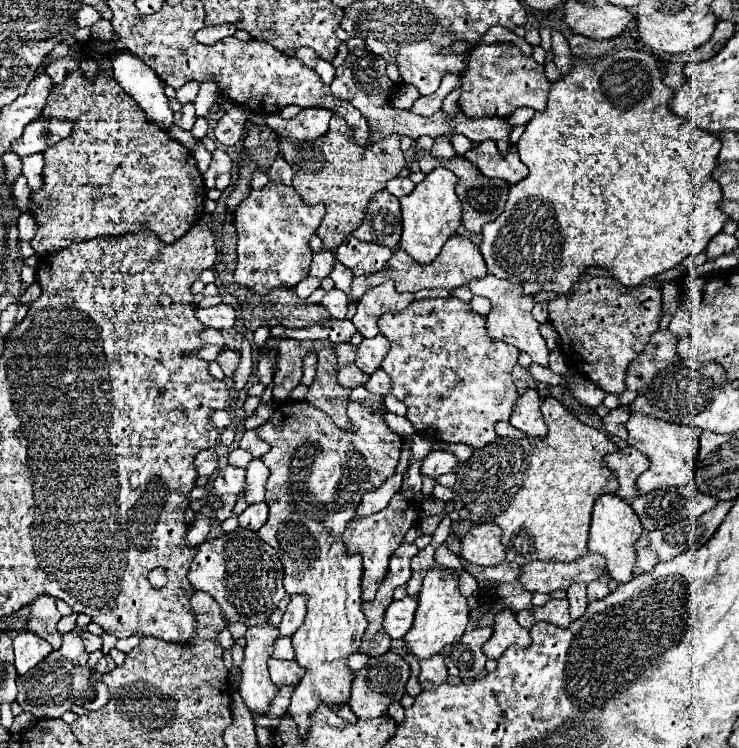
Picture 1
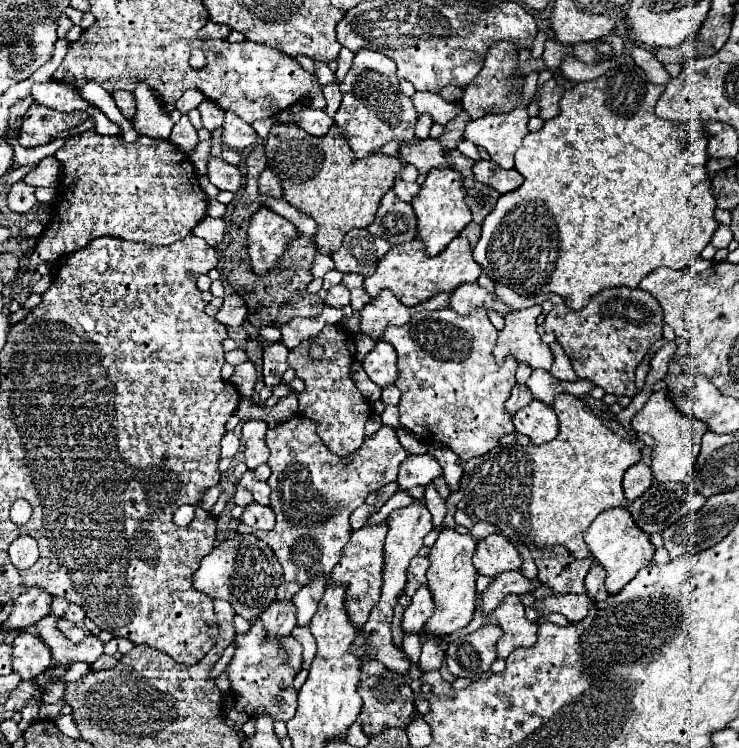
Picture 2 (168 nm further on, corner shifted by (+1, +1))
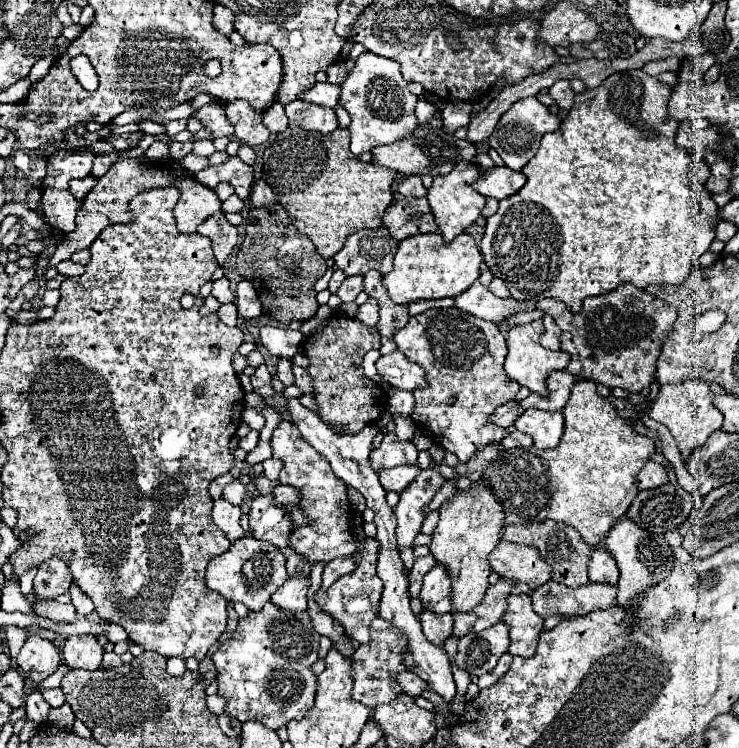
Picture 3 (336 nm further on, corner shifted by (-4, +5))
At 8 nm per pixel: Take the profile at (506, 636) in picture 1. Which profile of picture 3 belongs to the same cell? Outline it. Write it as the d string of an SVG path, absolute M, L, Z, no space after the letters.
M509 595L509 609L503 615L509 625L509 653L531 657L537 647L537 637L543 629L543 619L533 611L529 595Z

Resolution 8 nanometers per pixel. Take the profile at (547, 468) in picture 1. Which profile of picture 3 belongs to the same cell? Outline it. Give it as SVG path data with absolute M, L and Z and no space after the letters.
M587 379L571 387L571 395L563 407L563 417L565 417L565 431L557 447L513 449L513 451L527 451L519 455L513 453L509 455L503 449L499 459L495 459L485 467L481 479L491 487L495 499L501 503L505 511L505 525L541 523L545 519L553 519L575 527L587 545L597 547L599 543L603 543L607 529L613 525L613 521L617 521L617 517L623 517L627 513L629 503L639 493L635 487L635 475L655 453L657 447L653 439L635 433L621 417L617 417L615 407L605 397L597 395L595 383Z

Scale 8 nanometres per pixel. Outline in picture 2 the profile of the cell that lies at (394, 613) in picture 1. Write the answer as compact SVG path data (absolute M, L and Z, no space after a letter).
M422 585L414 597L412 597L412 605L404 611L404 621L402 621L402 629L404 631L416 631L420 633L420 629L424 627L424 623L432 617L434 605L432 605L432 593L428 591L426 585Z

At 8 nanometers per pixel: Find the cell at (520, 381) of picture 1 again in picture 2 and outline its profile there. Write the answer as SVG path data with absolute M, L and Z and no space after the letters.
M516 385L516 387L512 389L510 399L506 401L506 411L508 411L510 415L514 415L514 413L520 411L522 407L526 407L528 403L532 403L532 393L528 391L528 387L526 387L526 385Z

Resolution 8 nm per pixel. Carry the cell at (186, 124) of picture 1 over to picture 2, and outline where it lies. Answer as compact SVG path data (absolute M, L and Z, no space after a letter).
M182 115L182 119L174 125L172 135L168 139L170 143L174 143L176 147L180 147L184 153L190 153L196 149L198 145L198 133L192 127L192 123L188 121L188 115Z

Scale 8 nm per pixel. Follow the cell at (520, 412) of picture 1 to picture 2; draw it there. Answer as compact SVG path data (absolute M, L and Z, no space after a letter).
M536 399L534 403L520 409L512 417L512 423L514 423L516 433L530 437L534 445L544 445L558 435L558 417L554 409Z

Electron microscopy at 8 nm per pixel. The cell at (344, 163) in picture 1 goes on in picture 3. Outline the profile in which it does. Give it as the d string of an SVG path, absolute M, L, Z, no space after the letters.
M341 127L327 135L301 129L285 129L283 133L277 133L275 141L269 143L263 153L263 173L263 179L273 187L277 201L289 209L289 217L293 219L295 227L299 227L299 231L315 243L319 255L325 259L333 257L353 231L381 227L381 217L387 205L393 201L391 185L397 177L397 171L393 169L363 163L361 159L353 157L349 151L349 129Z

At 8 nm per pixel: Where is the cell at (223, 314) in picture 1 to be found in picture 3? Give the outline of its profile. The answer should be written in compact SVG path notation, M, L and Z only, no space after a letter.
M241 281L237 285L237 293L235 293L235 307L237 307L237 313L243 317L243 319L253 319L261 313L261 303L259 303L259 297L257 293L253 291L253 285L247 283L247 281Z

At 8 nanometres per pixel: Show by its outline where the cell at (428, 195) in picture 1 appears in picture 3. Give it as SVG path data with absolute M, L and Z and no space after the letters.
M462 160L455 165L449 175L437 175L433 179L431 189L427 191L427 199L429 199L435 223L441 231L445 243L453 241L459 233L463 233L481 215L481 209L485 207L485 197L479 195L475 189L471 189L471 183L479 177L481 177L481 171L477 169L477 165Z

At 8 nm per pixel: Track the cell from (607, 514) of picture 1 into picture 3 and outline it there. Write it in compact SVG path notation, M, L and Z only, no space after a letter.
M619 517L605 537L605 549L611 553L611 557L617 561L617 567L621 571L619 577L619 591L617 591L617 603L629 605L631 599L641 595L645 587L651 587L653 583L665 579L673 567L673 551L671 547L657 535L641 529L637 523L633 523L629 517Z

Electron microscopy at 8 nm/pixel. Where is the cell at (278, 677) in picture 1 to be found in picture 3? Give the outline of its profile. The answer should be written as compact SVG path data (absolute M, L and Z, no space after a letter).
M265 603L261 611L249 611L247 619L241 619L233 637L227 639L215 653L213 663L217 667L219 695L227 699L227 715L237 717L239 721L259 721L265 727L277 731L287 725L291 719L303 719L303 715L313 707L317 677L311 671L311 665L317 661L319 651L319 633L313 629L309 615L303 611L301 615L289 615L289 611L281 611L273 607L273 603Z

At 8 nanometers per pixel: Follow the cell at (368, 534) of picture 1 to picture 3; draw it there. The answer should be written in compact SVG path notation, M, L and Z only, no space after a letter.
M365 537L363 541L359 541L359 555L361 561L357 565L357 569L349 575L339 577L329 589L319 589L315 599L319 603L319 607L323 611L327 611L333 619L337 619L345 633L355 639L357 643L367 643L369 641L369 623L377 617L377 603L381 599L381 579L377 579L375 573L375 565L377 565L377 557L379 557L379 541L375 537Z

